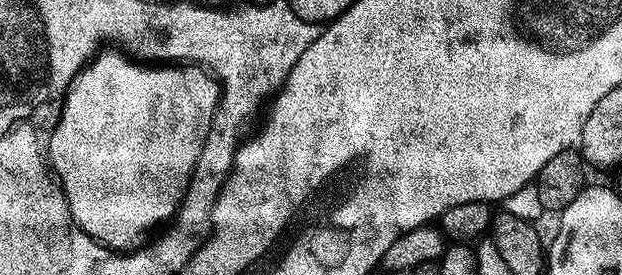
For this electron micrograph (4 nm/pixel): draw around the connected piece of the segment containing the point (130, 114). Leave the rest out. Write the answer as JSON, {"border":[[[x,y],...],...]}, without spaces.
{"border":[[[119,51],[116,52],[99,53],[75,78],[75,82],[70,88],[70,101],[59,117],[59,122],[50,140],[49,159],[50,167],[61,183],[68,200],[71,221],[105,248],[118,253],[133,253],[149,241],[148,236],[152,230],[162,222],[168,221],[177,209],[178,211],[181,209],[187,192],[190,168],[198,156],[198,150],[205,144],[208,136],[208,120],[214,110],[216,88],[202,76],[201,67],[193,64],[155,66],[136,61]]]}

